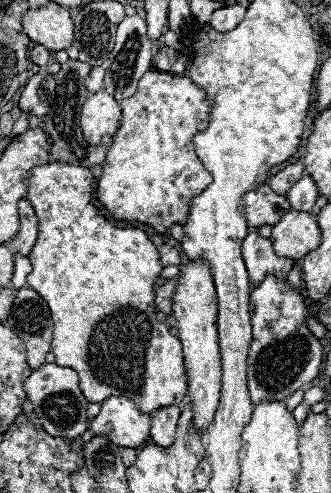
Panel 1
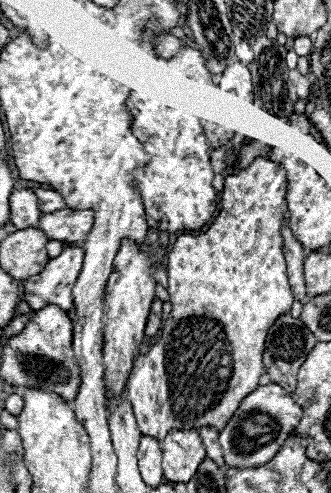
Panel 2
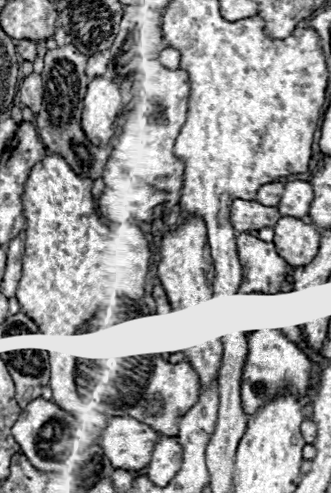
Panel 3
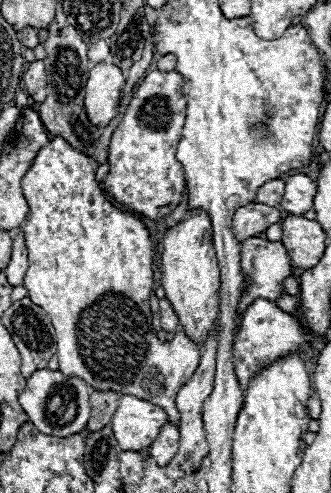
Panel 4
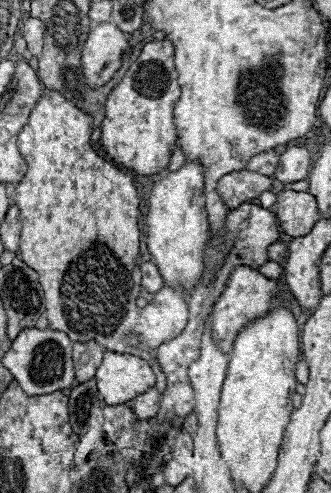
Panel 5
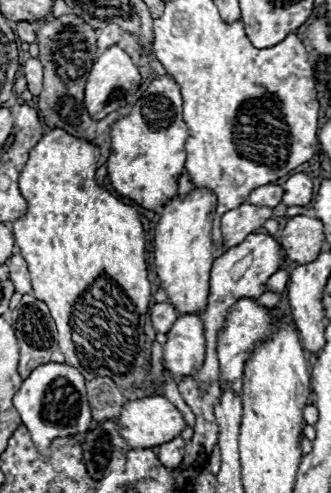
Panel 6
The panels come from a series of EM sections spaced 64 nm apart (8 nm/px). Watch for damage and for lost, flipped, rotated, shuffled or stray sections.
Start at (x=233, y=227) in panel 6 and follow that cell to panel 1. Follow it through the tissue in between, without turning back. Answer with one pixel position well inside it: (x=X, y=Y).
(x=261, y=207)

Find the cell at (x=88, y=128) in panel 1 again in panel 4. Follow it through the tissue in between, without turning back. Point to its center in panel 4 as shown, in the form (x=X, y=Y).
(x=105, y=88)

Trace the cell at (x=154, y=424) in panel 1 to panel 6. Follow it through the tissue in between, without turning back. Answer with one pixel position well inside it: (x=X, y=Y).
(x=172, y=454)

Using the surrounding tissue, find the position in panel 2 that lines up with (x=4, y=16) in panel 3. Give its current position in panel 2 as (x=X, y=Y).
(x=326, y=7)

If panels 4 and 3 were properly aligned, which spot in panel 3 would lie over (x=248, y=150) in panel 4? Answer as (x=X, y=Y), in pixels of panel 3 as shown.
(x=246, y=150)

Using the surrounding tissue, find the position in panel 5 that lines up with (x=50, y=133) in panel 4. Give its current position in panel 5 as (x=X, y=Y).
(x=47, y=91)

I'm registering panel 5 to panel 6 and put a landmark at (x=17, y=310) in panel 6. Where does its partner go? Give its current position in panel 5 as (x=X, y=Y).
(x=4, y=274)

